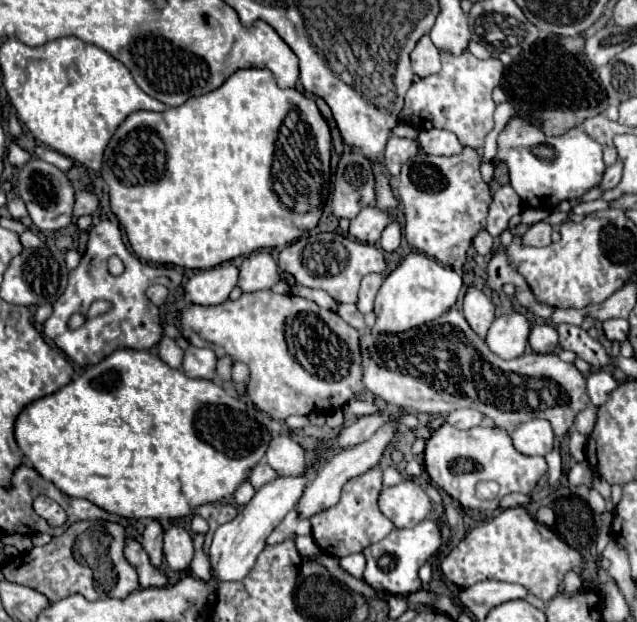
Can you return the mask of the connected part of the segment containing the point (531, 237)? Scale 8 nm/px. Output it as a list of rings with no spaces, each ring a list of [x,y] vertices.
[[[539,222],[525,232],[523,244],[551,244],[551,230],[551,224]]]

